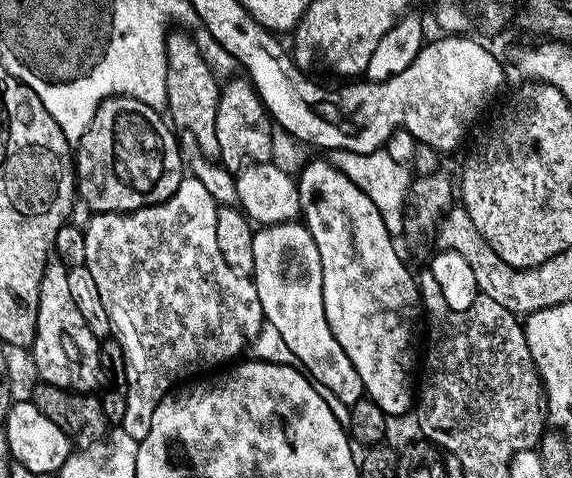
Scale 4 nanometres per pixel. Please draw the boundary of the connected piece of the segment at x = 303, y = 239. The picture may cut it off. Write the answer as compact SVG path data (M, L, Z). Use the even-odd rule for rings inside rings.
M303 222L270 223L255 232L251 278L255 282L265 320L278 329L286 345L295 348L296 339L308 343L304 347L304 355L312 363L336 363L344 359L344 350L334 341L328 341L332 334L324 321L322 257L318 257L318 245L314 245L314 237ZM316 335L328 341L324 348L312 343Z

